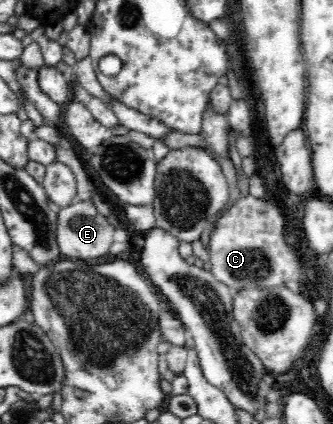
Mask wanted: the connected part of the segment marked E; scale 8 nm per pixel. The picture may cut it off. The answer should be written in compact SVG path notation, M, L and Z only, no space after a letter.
M76 203L70 207L57 209L56 217L56 246L62 257L85 261L110 255L108 245L112 241L113 227L106 218L97 213L90 203Z

